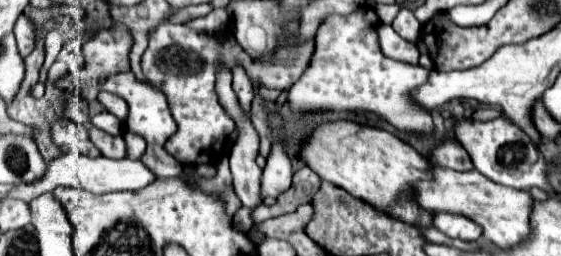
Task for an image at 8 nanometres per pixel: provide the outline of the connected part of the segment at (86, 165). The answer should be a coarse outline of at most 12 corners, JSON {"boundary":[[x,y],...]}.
{"boundary":[[65,153],[47,165],[27,203],[59,185],[95,195],[139,191],[157,179],[141,159]]}

